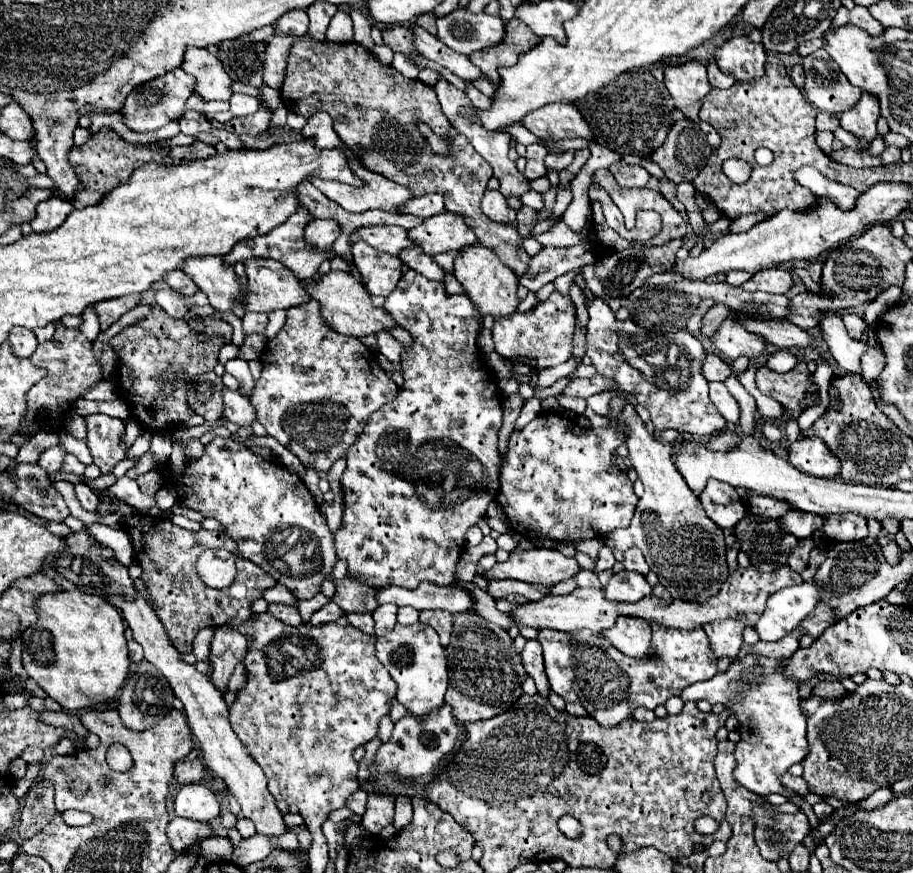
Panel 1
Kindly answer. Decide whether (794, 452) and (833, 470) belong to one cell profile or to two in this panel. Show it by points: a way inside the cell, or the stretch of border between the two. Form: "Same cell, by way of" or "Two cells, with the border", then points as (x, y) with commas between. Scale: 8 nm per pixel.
Same cell, by way of (805, 466)

